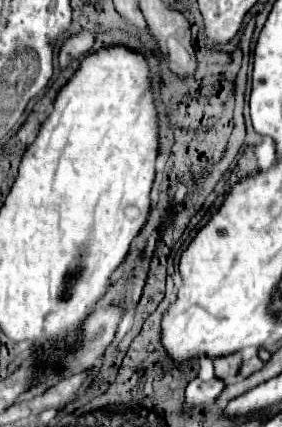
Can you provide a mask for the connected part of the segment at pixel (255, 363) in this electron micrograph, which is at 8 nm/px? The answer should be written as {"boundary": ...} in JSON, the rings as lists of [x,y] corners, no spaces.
{"boundary":[[[254,356],[254,358],[250,358],[250,360],[246,360],[246,362],[242,364],[242,368],[240,368],[240,376],[246,378],[246,376],[250,376],[250,374],[262,370],[262,366],[264,366],[264,362],[262,362],[258,356]]]}

